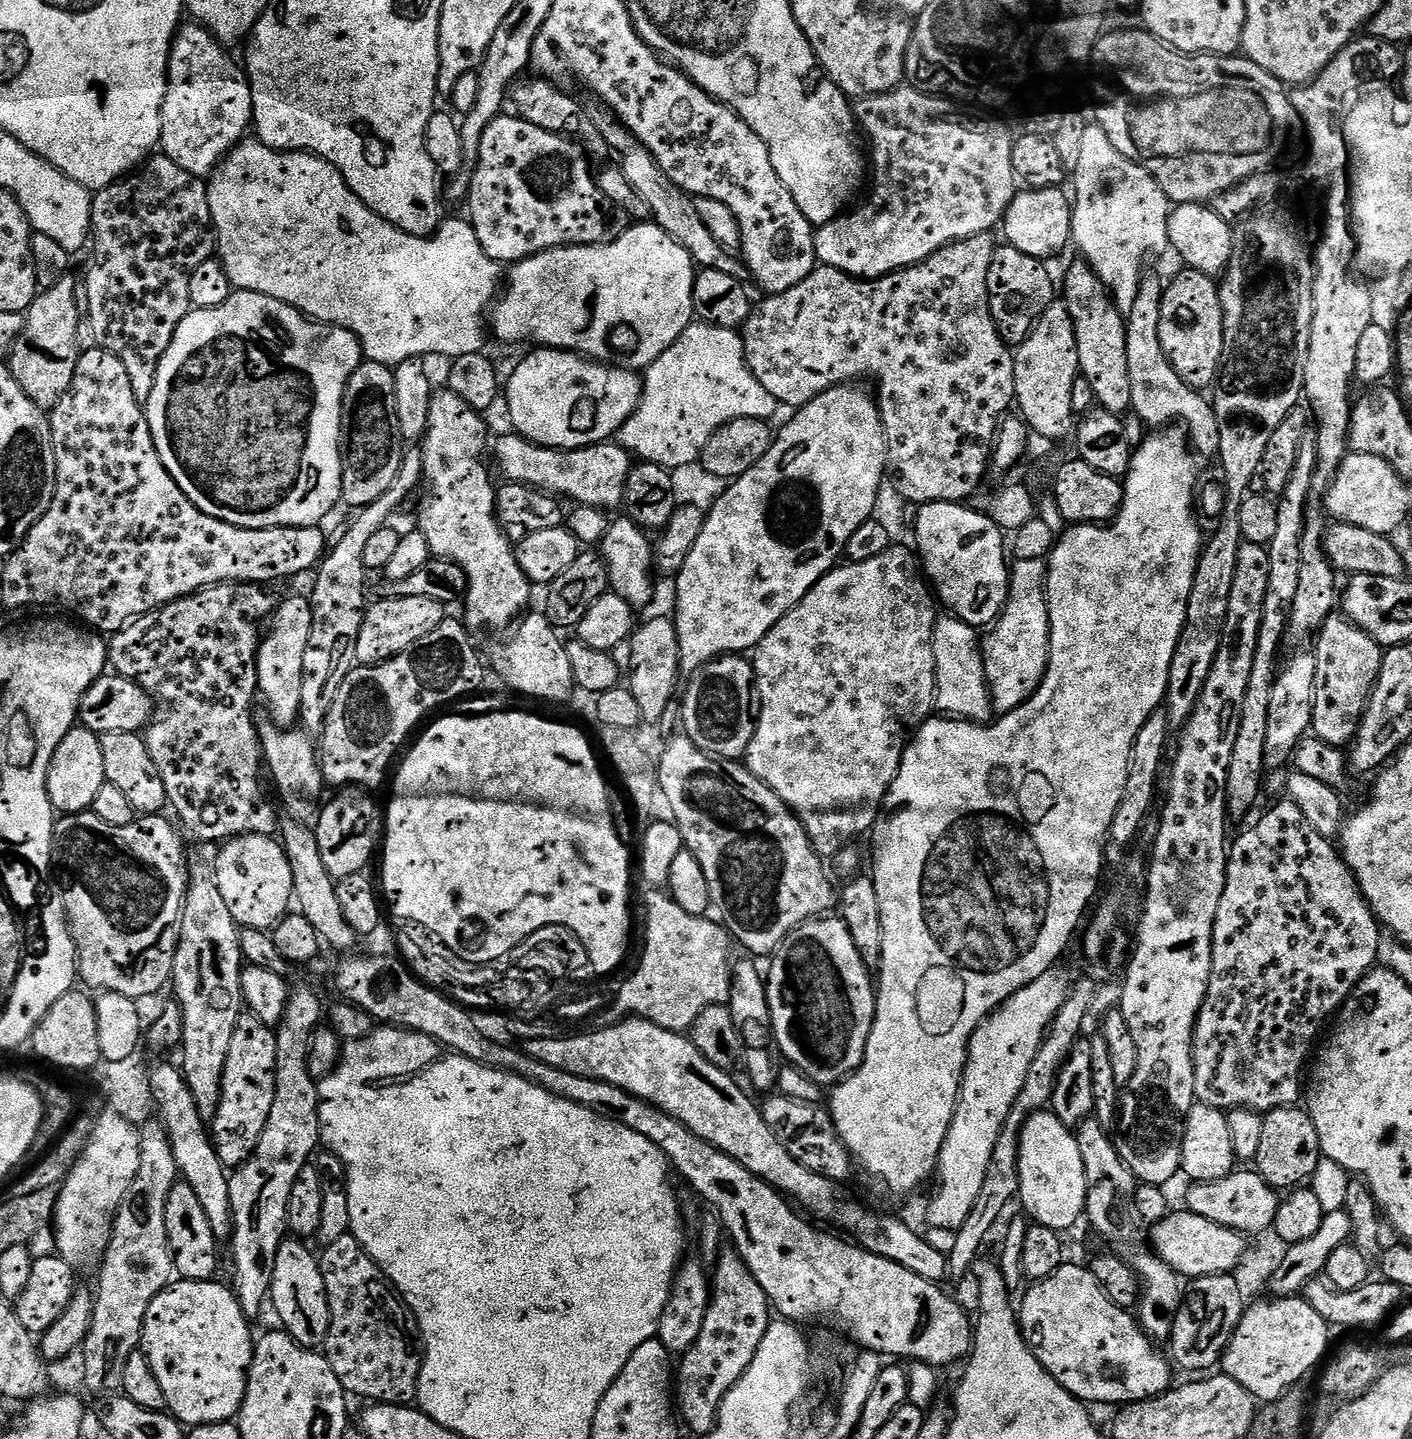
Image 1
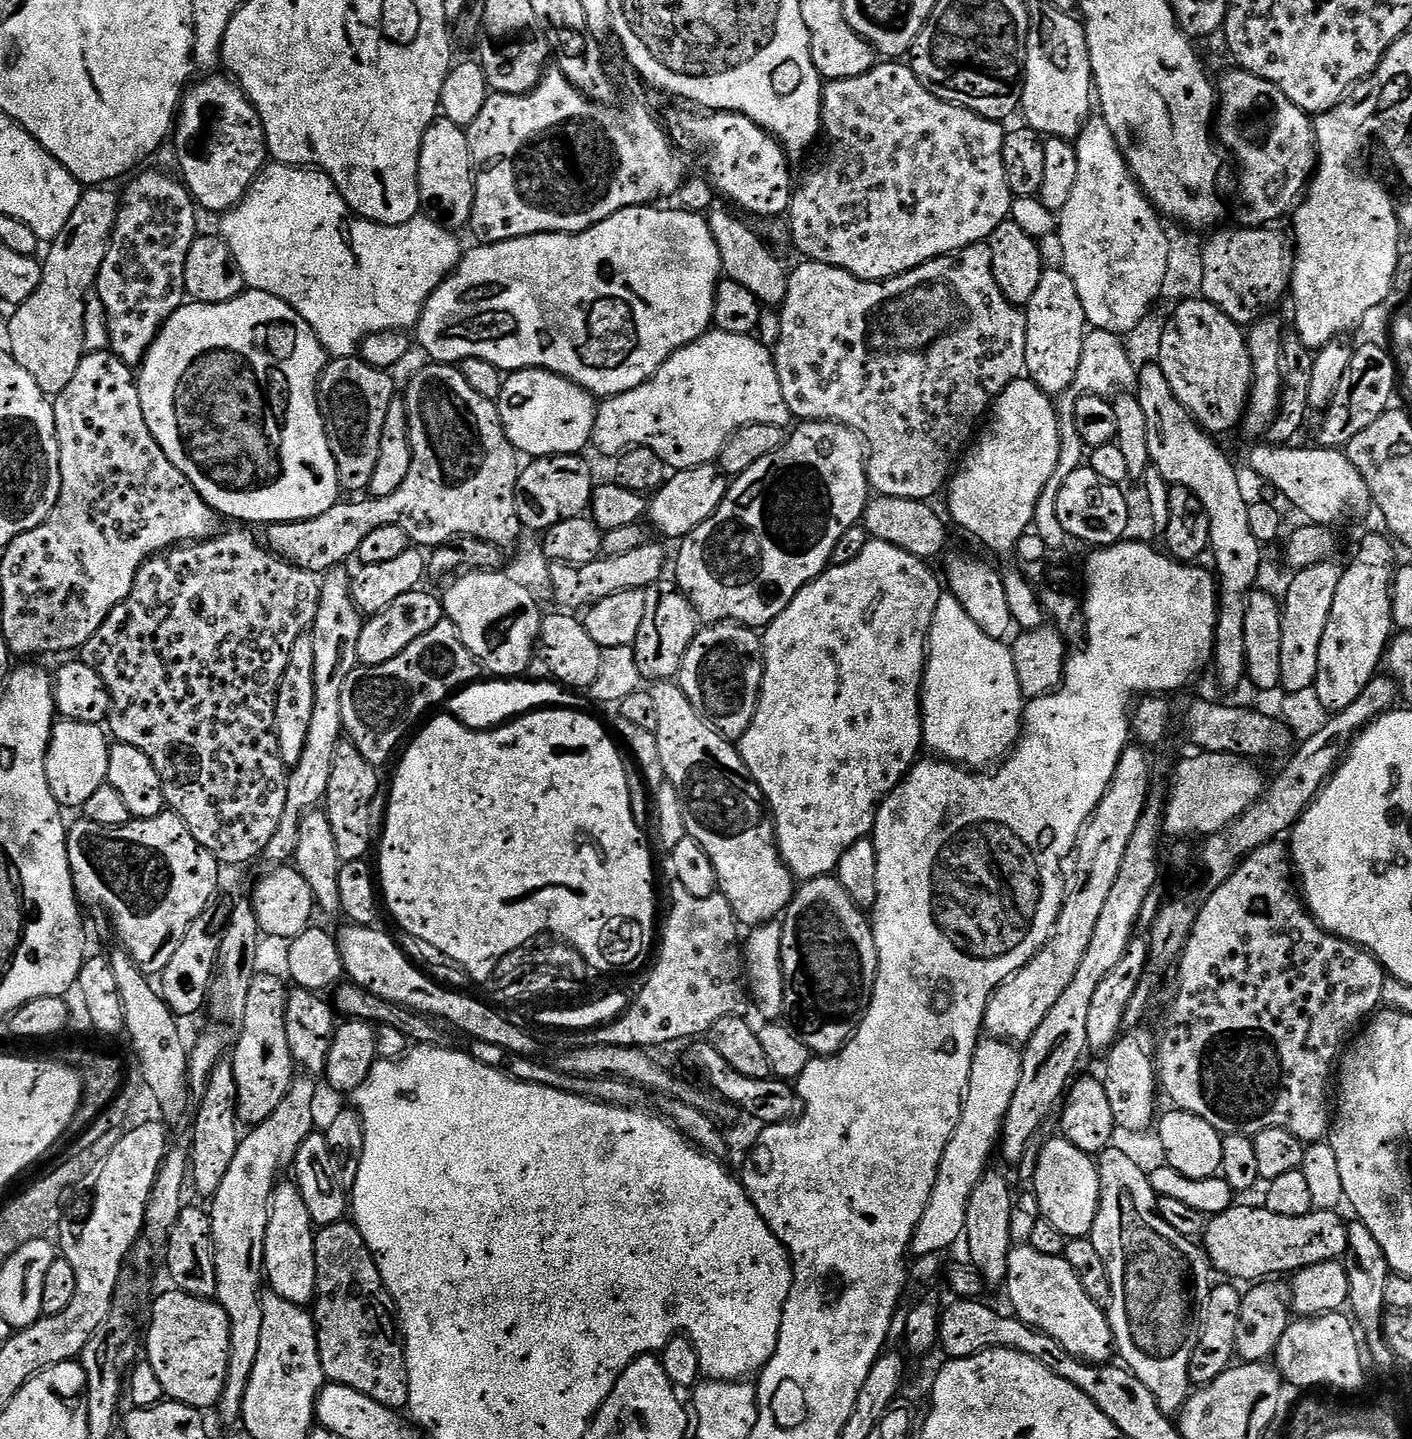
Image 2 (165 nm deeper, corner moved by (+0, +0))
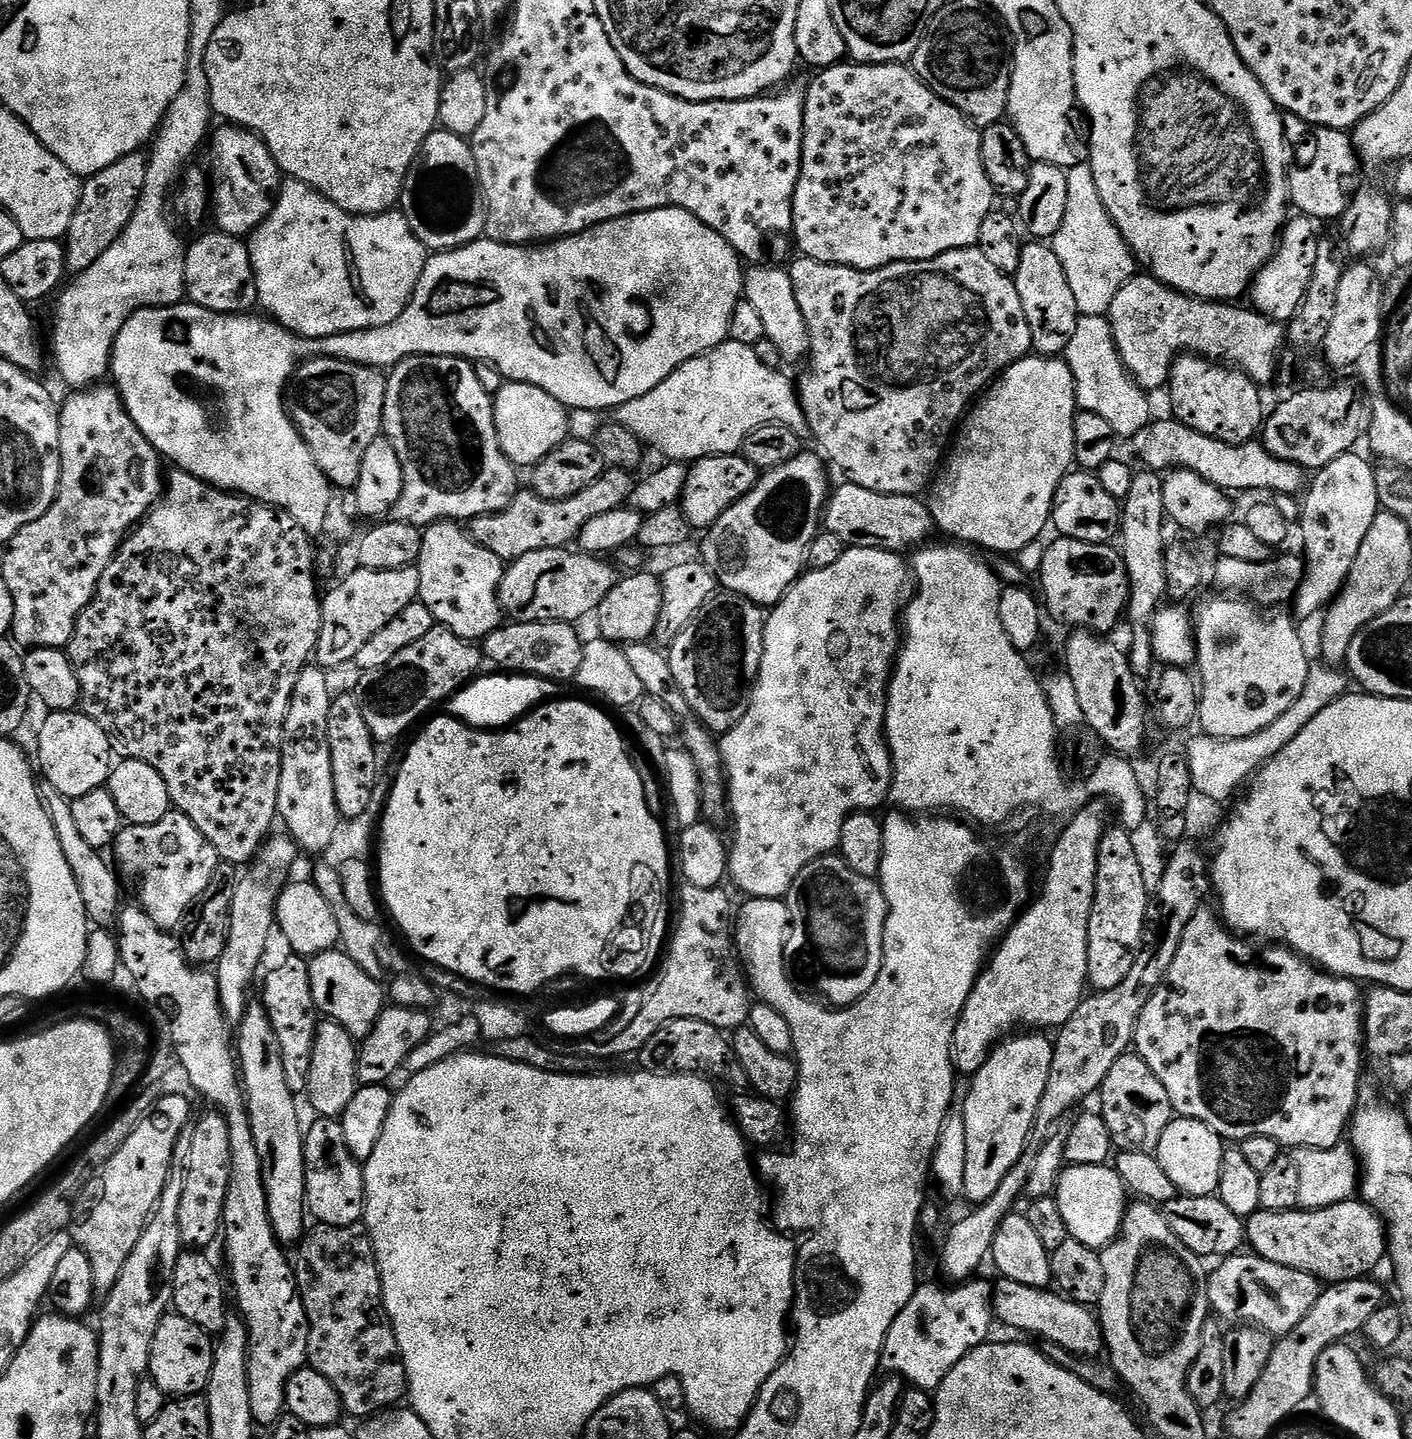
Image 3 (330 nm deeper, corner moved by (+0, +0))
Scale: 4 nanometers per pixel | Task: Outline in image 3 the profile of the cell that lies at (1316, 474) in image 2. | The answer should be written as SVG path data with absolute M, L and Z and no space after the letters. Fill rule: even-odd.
M1175 418L1157 419L1142 429L1134 438L1136 452L1145 469L1163 473L1173 468L1185 468L1223 488L1229 494L1235 492L1281 492L1284 496L1299 493L1306 484L1305 469L1297 464L1274 458L1263 443L1227 444L1218 438L1210 438ZM1160 420L1160 421L1159 421ZM1305 476L1305 480L1304 480ZM1301 487L1301 488L1300 488ZM1300 488L1300 489L1299 489Z

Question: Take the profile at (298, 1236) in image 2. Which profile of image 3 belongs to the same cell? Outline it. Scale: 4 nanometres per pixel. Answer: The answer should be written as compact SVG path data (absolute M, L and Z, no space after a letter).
M249 1003L244 1022L239 1025L234 1047L238 1053L238 1067L250 1126L254 1130L254 1146L258 1146L258 1158L262 1158L262 1178L266 1186L266 1210L270 1210L270 1226L281 1244L296 1246L306 1235L306 1128L305 1125L300 1125L300 1112L296 1109L298 1096L290 1090L290 1082L286 1082L282 1046L278 1046L278 1034L274 1034L274 1026L270 1024L263 1003Z

